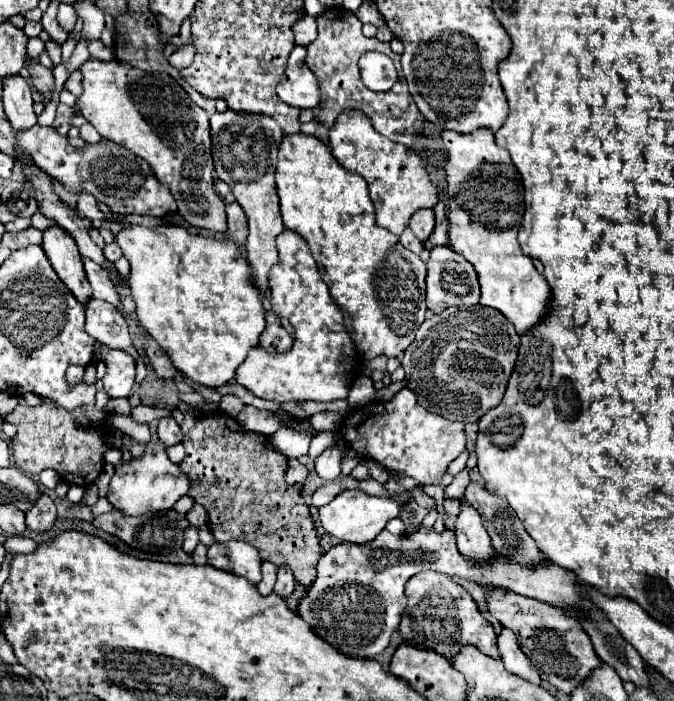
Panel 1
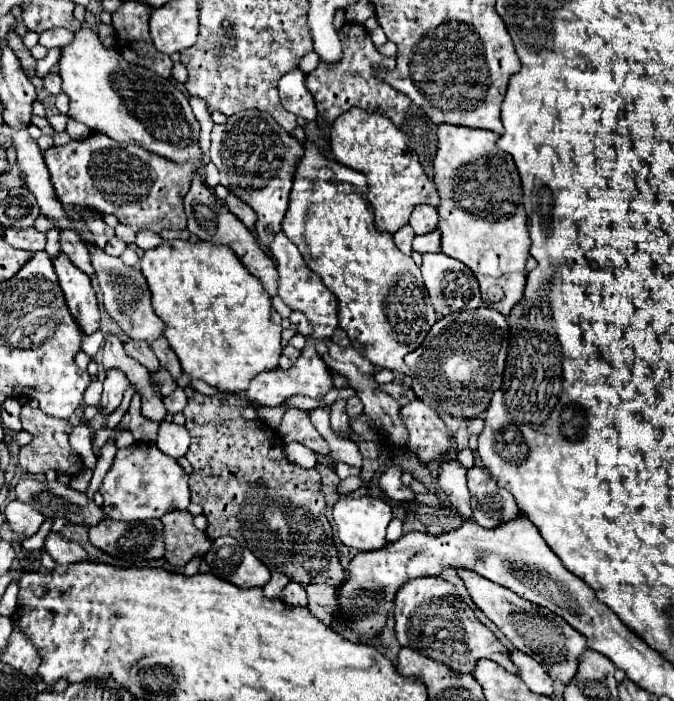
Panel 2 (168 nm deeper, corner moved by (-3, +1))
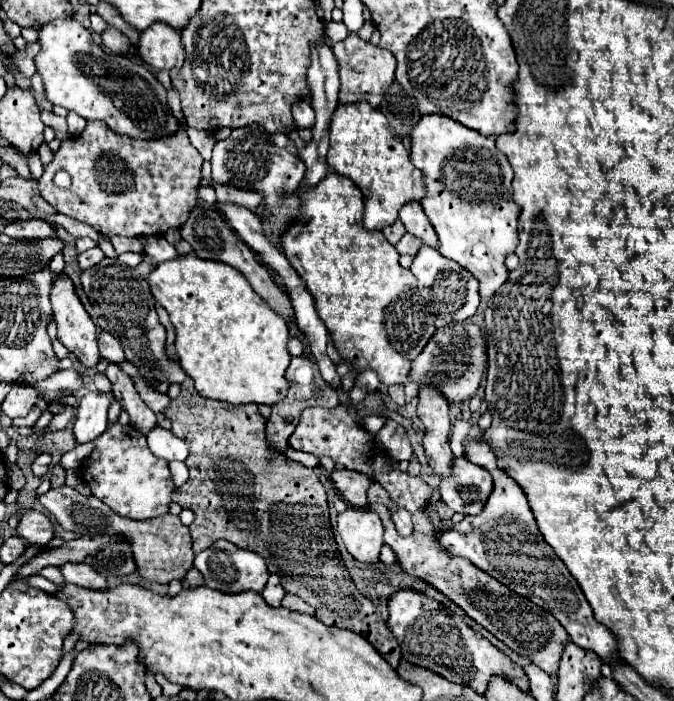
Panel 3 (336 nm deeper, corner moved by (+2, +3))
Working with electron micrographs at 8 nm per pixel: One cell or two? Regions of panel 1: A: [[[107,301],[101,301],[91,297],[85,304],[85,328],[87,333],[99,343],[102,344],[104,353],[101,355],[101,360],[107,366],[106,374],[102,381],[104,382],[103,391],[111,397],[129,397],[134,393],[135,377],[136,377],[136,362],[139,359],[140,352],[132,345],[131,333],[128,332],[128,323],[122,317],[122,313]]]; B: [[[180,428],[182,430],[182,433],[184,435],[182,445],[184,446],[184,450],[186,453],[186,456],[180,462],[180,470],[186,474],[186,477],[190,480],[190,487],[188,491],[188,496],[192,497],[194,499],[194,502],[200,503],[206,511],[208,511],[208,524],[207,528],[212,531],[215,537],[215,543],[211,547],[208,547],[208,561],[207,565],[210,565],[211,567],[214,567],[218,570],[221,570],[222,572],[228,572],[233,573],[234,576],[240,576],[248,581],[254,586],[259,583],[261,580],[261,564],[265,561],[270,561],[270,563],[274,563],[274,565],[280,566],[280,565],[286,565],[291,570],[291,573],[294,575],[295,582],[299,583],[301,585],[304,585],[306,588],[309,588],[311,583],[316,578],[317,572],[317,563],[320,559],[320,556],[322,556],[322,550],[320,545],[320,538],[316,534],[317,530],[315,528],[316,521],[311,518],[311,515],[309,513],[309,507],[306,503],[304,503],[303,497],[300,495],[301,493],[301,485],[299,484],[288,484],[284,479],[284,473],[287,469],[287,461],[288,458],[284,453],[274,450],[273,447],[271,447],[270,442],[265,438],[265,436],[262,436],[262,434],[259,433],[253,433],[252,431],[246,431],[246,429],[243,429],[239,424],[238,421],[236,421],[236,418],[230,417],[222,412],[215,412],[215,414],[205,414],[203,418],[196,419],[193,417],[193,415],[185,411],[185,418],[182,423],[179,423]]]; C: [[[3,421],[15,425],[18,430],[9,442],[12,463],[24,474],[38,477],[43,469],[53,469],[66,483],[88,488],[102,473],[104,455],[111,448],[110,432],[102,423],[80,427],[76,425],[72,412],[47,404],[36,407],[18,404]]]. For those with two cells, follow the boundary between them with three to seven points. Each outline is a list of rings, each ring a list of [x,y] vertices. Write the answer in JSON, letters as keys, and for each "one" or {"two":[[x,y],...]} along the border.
{"A":{"two":[[106,349],[121,348],[136,360]]},"B":{"two":[[216,542],[230,539],[244,540],[258,551],[259,557],[263,561]]},"C":"one"}

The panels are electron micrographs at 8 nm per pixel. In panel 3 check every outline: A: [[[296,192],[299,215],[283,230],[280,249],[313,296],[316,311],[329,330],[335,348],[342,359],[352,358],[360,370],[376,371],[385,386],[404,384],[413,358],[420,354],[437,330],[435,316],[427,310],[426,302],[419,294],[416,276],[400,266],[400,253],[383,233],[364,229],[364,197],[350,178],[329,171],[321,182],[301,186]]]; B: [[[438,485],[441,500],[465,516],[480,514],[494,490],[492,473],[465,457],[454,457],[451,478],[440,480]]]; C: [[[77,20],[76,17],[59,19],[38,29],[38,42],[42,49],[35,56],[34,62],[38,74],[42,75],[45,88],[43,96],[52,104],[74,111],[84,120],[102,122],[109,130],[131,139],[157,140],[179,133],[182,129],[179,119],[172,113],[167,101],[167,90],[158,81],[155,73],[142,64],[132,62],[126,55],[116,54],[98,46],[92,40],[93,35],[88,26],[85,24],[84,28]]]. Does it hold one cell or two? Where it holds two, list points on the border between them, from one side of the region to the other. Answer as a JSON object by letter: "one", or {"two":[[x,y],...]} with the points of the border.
{"A":"one","B":"one","C":"one"}

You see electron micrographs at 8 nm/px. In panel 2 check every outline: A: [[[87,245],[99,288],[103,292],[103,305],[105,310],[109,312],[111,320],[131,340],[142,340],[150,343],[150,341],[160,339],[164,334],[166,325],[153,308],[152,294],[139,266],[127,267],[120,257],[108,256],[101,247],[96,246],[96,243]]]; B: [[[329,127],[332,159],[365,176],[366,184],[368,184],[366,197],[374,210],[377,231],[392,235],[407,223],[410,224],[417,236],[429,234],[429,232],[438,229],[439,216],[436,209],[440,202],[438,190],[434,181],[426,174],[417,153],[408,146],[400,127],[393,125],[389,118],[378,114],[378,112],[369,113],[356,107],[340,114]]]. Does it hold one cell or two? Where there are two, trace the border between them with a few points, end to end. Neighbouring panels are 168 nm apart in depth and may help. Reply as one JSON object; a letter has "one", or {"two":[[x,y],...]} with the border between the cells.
{"A":"one","B":{"two":[[435,207],[424,203],[417,205],[408,217],[408,222]]}}

